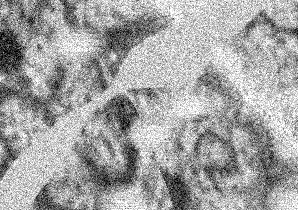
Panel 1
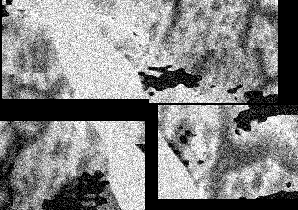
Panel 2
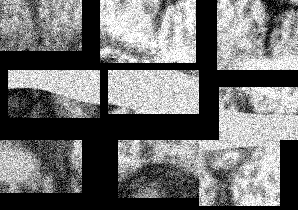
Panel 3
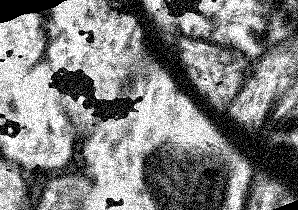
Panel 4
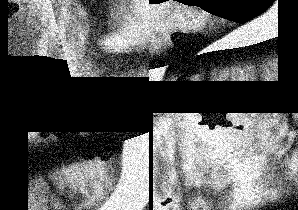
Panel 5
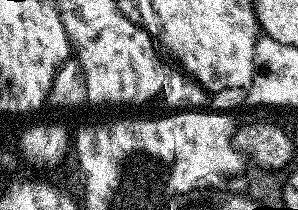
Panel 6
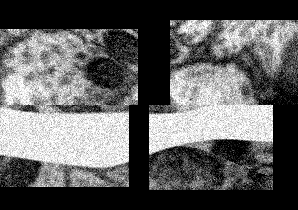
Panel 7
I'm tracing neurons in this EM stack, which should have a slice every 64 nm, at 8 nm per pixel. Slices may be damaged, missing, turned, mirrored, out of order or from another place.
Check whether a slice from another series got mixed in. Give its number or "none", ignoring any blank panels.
7

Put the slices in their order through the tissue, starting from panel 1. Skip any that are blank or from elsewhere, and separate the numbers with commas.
1, 5, 6, 4, 3, 2

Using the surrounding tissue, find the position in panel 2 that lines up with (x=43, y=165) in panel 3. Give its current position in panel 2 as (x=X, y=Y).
(x=237, y=166)

